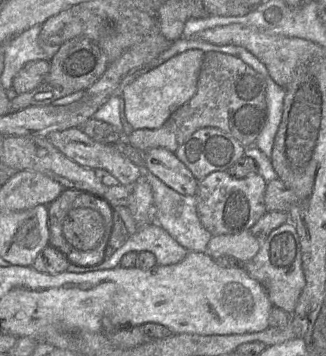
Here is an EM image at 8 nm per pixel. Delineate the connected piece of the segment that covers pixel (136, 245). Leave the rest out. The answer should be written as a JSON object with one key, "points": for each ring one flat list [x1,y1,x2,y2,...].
{"points":[[158,223,143,225,130,236,126,243,103,263,91,266,75,266,75,273,102,271,121,267,122,258,129,252,148,251,155,255,158,266,173,265,181,262,189,253]]}

